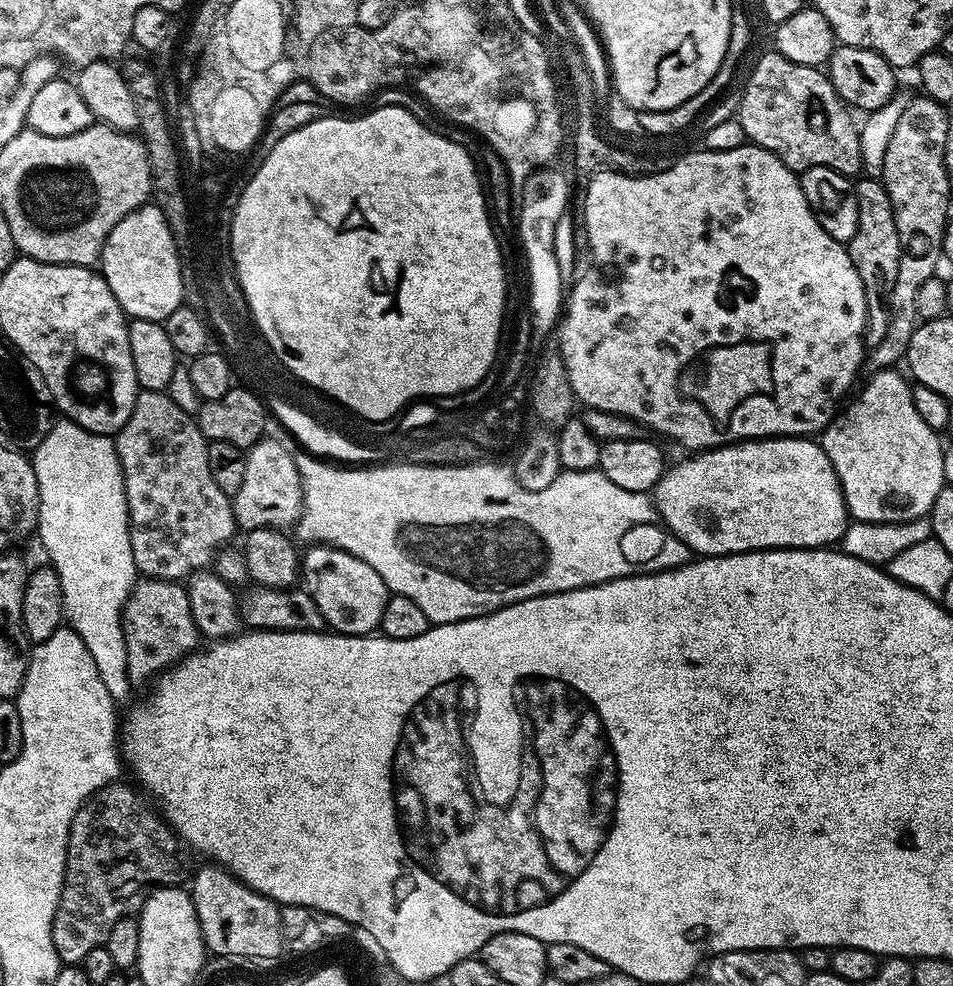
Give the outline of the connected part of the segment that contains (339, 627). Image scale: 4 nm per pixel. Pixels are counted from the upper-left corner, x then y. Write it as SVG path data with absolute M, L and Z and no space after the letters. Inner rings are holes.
M312 546L309 549L309 552L305 551L302 556L302 588L310 594L314 606L318 606L325 625L333 633L342 636L373 635L382 622L382 610L386 610L390 595L386 582L378 578L374 566L366 566L366 562L362 562L362 558L354 558L354 554L343 552L335 546Z

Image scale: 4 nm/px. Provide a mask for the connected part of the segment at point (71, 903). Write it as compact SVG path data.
M124 782L108 784L89 796L74 814L74 822L68 835L64 885L52 923L52 937L61 965L79 965L86 954L90 954L90 950L105 947L114 924L124 916L139 913L152 889L180 886L189 879L189 853L182 847L171 827L155 811L152 813L144 805L145 797L133 788L127 788Z

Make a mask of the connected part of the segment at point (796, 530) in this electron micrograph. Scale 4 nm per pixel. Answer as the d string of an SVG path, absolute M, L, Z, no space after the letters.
M773 436L759 440L741 440L729 442L718 448L697 451L689 460L680 460L669 467L654 489L654 507L663 527L672 532L689 550L705 556L725 556L731 552L757 552L763 548L826 548L843 541L844 531L848 529L850 517L844 501L844 491L840 488L840 479L819 443L812 438L799 436Z

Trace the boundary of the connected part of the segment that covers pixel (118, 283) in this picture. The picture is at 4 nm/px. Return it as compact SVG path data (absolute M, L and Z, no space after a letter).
M155 203L134 210L110 230L98 264L104 281L129 317L163 322L185 303L175 239L164 219L164 211Z

